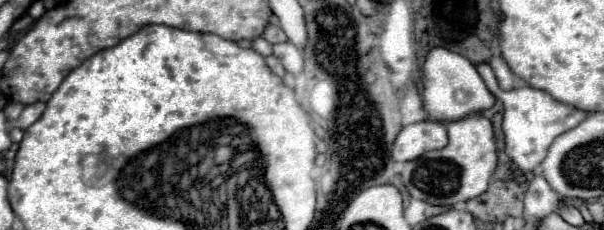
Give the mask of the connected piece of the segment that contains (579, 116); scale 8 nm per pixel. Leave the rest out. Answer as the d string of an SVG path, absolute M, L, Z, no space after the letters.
M487 63L477 65L477 71L481 75L481 79L485 81L487 89L503 103L505 111L503 111L503 133L505 133L505 153L509 155L509 159L519 167L519 171L529 173L535 171L541 161L545 159L549 145L555 141L555 137L559 137L561 133L573 129L575 125L579 125L587 113L559 103L553 97L549 97L549 93L533 89L533 87L519 87L515 91L503 91L497 85L497 79L493 77L493 69Z

